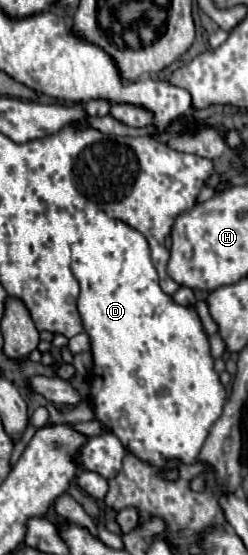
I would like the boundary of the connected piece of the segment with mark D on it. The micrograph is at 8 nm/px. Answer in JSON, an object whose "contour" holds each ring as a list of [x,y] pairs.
{"contour":[[[95,211],[89,215],[87,219],[87,227],[85,227],[85,235],[83,235],[83,245],[81,247],[71,247],[71,271],[77,277],[79,285],[81,285],[81,295],[79,295],[79,313],[85,325],[87,335],[91,337],[91,345],[93,345],[93,367],[91,367],[91,397],[93,397],[93,407],[95,407],[95,415],[97,419],[105,425],[105,429],[109,429],[111,433],[115,433],[123,447],[129,453],[135,453],[139,459],[163,469],[165,461],[169,459],[179,459],[183,463],[195,463],[197,455],[205,443],[205,437],[211,429],[211,425],[219,419],[223,405],[225,405],[225,387],[219,381],[219,375],[213,369],[213,359],[211,359],[211,351],[209,351],[209,339],[207,333],[203,331],[203,325],[199,321],[199,315],[193,307],[181,307],[177,305],[167,293],[161,291],[159,287],[159,277],[157,271],[151,263],[151,251],[147,245],[147,239],[133,227],[117,221],[117,219],[109,219],[103,211]]]}

